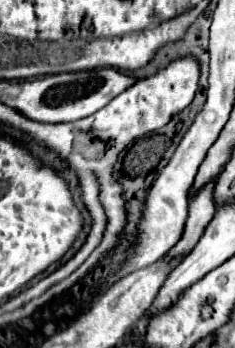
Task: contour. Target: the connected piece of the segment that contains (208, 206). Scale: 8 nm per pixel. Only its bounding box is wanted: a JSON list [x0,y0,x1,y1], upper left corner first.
[164,183,216,261]

